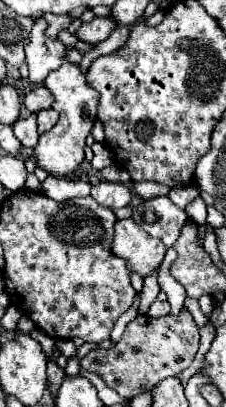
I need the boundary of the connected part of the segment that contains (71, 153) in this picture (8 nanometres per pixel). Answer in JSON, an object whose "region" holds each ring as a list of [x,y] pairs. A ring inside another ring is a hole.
{"region":[[[62,55],[62,67],[58,71],[50,71],[50,75],[44,81],[44,87],[52,93],[54,103],[52,109],[58,111],[60,119],[54,129],[40,135],[38,145],[34,147],[36,165],[46,169],[54,177],[64,177],[78,169],[78,165],[84,161],[84,145],[86,137],[96,121],[98,113],[98,91],[86,83],[86,73],[80,69],[80,65],[70,63],[68,55]]]}

